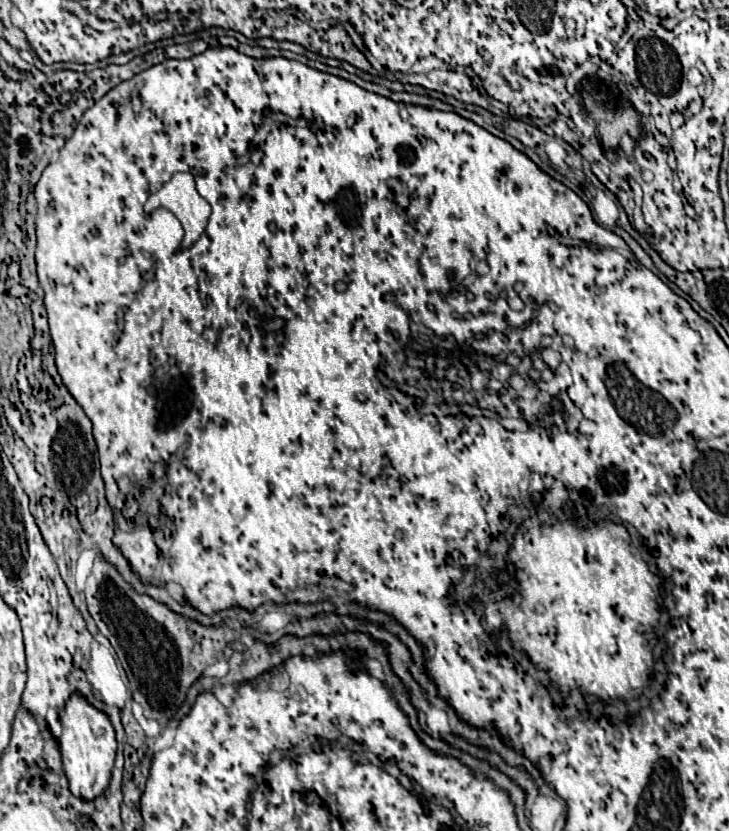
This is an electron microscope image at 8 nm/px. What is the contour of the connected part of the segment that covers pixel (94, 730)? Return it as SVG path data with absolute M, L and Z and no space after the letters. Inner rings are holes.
M71 694L61 716L61 724L63 734L59 738L59 750L63 756L63 770L69 780L69 788L75 796L91 800L103 794L103 790L109 786L111 780L111 770L117 752L113 724L105 712L89 704L81 694Z

